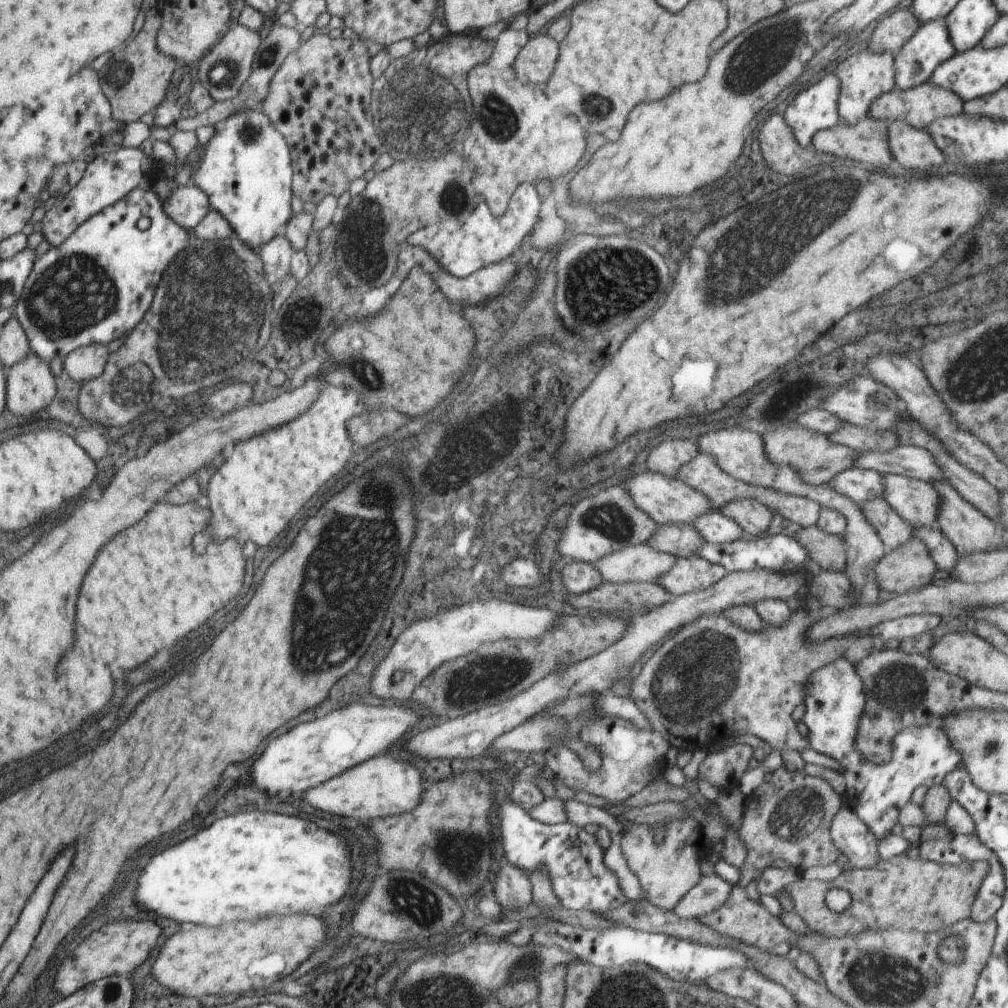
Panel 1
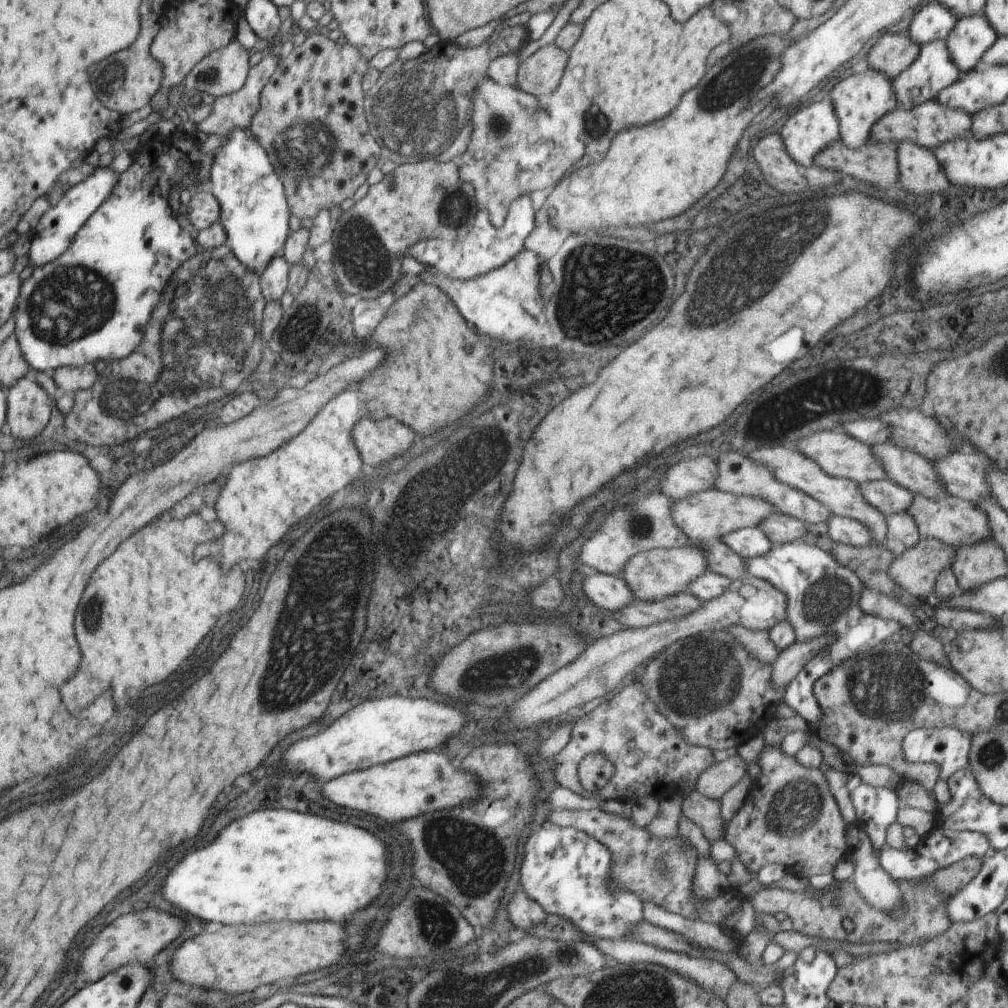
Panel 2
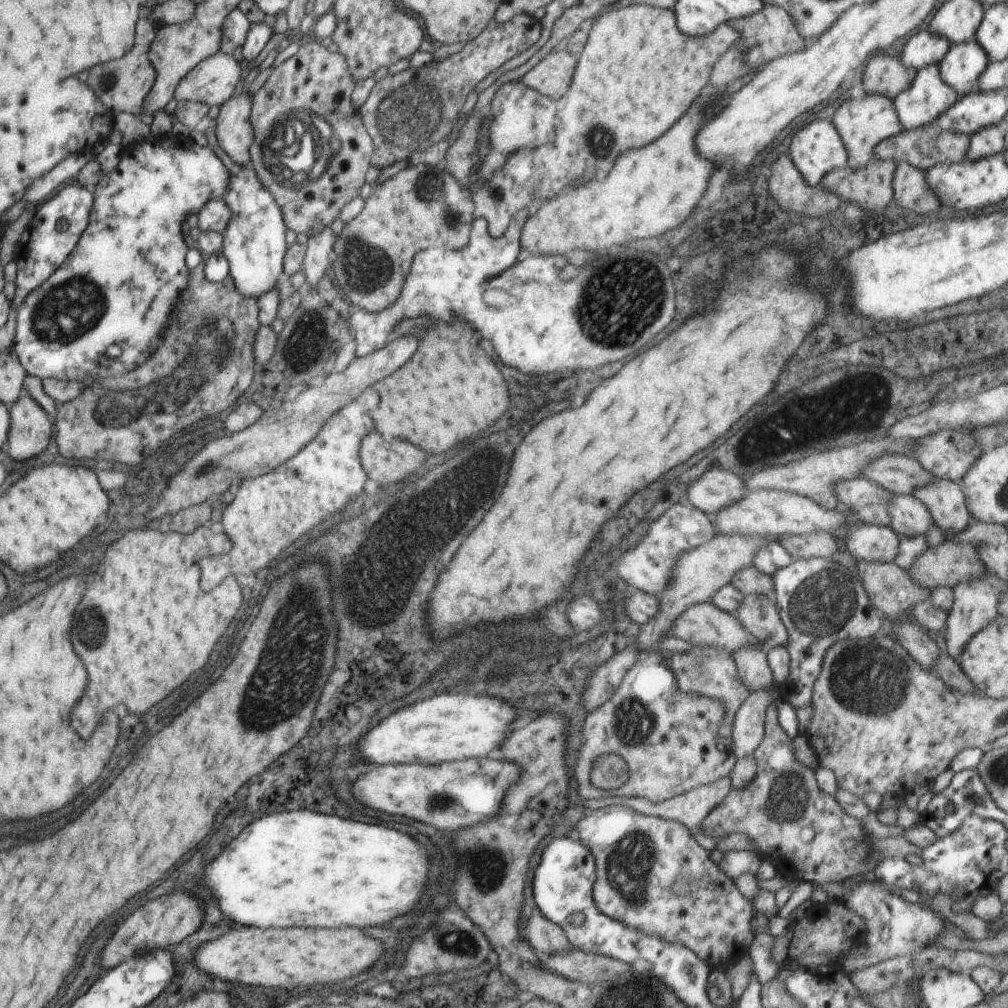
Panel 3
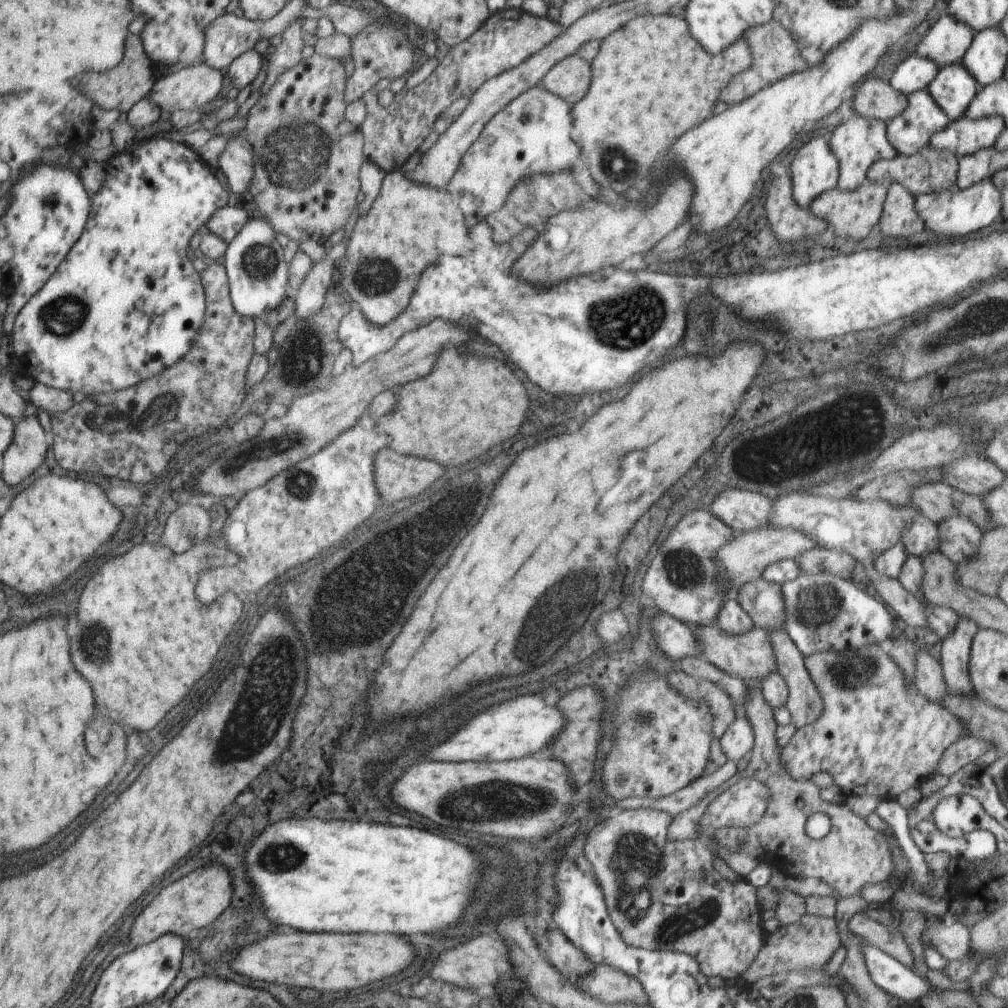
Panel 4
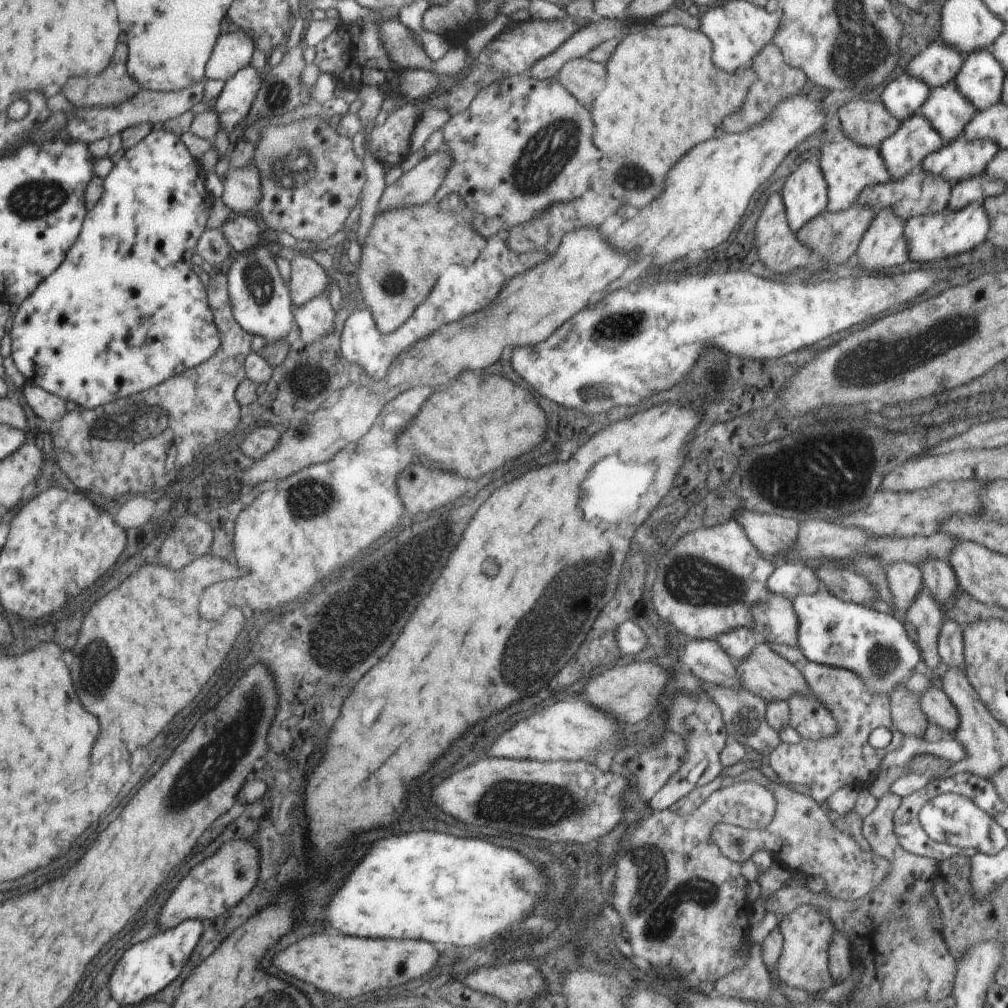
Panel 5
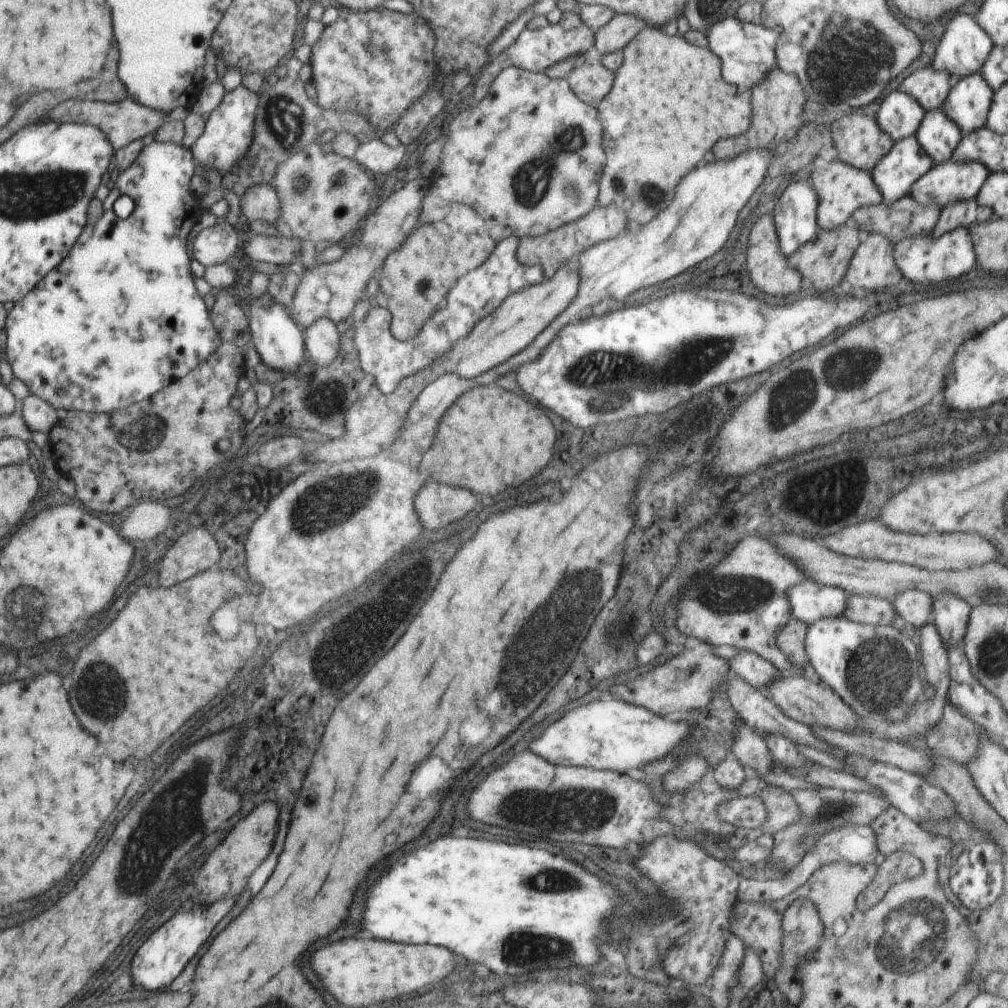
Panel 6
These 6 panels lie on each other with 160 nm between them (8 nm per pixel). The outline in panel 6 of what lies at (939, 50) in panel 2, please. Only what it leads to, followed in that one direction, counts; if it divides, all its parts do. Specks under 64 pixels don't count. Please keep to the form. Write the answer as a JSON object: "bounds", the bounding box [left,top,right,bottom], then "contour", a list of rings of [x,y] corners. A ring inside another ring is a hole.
{"bounds":[871,135,933,205],"contour":[[[914,135],[899,140],[871,172],[872,180],[887,205],[909,194],[913,184],[933,167]]]}

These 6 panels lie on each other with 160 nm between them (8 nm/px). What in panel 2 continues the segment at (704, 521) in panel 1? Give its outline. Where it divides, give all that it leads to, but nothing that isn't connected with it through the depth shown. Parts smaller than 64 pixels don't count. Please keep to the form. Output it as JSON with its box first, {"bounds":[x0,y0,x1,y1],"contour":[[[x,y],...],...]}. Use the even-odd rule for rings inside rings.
{"bounds":[722,527,773,557],"contour":[[[746,527],[727,534],[722,540],[741,557],[764,556],[773,547],[770,539],[758,527]]]}

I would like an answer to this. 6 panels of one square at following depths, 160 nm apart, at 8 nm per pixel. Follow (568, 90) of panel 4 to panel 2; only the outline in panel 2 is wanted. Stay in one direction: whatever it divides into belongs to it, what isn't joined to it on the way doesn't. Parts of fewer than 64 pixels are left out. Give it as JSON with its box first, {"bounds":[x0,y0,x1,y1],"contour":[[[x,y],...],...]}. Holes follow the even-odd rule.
{"bounds":[517,44,569,96],"contour":[[[555,44],[540,48],[519,66],[517,84],[525,93],[534,96],[550,96],[564,74],[569,53]]]}

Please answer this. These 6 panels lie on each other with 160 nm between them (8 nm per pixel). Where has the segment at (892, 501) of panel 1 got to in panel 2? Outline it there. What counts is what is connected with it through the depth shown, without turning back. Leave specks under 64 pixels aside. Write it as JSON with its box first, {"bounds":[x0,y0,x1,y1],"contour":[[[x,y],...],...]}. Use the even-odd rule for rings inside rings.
{"bounds":[907,495,993,548],"contour":[[[922,495],[914,496],[914,502],[907,512],[914,517],[922,539],[932,537],[955,548],[993,540],[993,532],[989,525],[987,512],[970,501],[950,495],[943,499],[936,498],[934,501]]]}

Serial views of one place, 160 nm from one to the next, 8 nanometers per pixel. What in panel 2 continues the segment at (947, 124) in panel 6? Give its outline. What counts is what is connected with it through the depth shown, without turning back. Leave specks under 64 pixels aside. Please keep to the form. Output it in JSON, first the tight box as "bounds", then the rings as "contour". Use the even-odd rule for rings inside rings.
{"bounds":[945,13,997,76],"contour":[[[980,13],[956,21],[945,43],[960,76],[980,66],[982,55],[996,42],[997,34]]]}

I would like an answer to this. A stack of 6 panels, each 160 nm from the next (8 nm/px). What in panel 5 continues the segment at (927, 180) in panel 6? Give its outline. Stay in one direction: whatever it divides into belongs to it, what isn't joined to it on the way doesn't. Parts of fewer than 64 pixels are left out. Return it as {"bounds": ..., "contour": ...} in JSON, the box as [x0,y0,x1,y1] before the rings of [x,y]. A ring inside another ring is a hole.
{"bounds":[921,134,1000,188],"contour":[[[960,134],[950,144],[926,156],[921,167],[924,176],[926,171],[942,176],[952,188],[956,182],[985,173],[999,149],[1000,146],[992,140],[966,140],[966,136]]]}

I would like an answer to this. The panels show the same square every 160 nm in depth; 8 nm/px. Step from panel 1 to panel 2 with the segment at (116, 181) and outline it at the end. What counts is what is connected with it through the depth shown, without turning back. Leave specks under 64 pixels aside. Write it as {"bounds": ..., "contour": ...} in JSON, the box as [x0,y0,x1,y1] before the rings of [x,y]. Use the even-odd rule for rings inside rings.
{"bounds":[29,168,119,268],"contour":[[[96,168],[95,173],[86,180],[71,186],[62,199],[50,207],[40,218],[34,227],[34,236],[31,236],[29,249],[29,264],[34,268],[44,267],[45,264],[55,261],[61,254],[66,252],[70,243],[74,240],[82,225],[97,211],[97,208],[110,196],[113,186],[119,179],[119,175],[112,170]]]}

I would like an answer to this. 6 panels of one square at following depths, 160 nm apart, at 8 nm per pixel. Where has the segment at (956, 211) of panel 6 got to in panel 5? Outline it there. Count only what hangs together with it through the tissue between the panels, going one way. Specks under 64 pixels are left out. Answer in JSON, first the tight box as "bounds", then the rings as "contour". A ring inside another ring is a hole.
{"bounds":[947,173,1006,212],"contour":[[[987,173],[978,174],[974,178],[954,184],[947,208],[956,212],[972,202],[983,204],[988,196],[1000,196],[1005,190],[1006,184],[1002,180],[990,178]]]}

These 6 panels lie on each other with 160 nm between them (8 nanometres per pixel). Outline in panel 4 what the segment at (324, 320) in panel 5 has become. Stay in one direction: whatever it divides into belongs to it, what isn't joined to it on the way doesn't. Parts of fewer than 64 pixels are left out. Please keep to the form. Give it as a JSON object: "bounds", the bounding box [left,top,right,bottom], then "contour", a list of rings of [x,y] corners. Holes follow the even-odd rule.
{"bounds":[292,254,334,320],"contour":[[[325,254],[320,262],[313,264],[305,278],[304,284],[297,290],[297,299],[292,302],[297,320],[311,319],[324,306],[326,292],[333,290],[334,262],[331,254]]]}

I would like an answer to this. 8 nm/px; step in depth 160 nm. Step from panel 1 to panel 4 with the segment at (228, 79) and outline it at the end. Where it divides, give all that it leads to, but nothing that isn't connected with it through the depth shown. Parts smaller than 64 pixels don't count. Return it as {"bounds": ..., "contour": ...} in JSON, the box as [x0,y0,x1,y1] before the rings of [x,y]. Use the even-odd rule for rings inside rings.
{"bounds":[145,62,228,112],"contour":[[[202,62],[199,65],[158,77],[145,98],[152,101],[156,107],[161,108],[161,112],[191,112],[222,96],[227,87],[228,81],[225,81],[224,74]]]}

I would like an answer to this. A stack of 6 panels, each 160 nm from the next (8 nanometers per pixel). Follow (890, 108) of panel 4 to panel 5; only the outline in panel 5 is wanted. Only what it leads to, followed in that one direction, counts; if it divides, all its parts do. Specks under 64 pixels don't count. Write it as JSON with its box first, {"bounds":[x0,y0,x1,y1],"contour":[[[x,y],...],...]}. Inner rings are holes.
{"bounds":[838,96,901,148],"contour":[[[863,96],[842,107],[838,118],[844,136],[868,148],[879,148],[901,126],[901,121],[888,112],[880,99],[872,100]]]}

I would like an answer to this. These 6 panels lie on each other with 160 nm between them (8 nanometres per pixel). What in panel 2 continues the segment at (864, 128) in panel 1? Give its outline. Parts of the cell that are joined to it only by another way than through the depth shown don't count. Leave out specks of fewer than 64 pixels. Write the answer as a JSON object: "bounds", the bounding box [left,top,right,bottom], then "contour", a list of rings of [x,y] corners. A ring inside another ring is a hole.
{"bounds":[813,139,899,188],"contour":[[[870,139],[862,148],[851,149],[841,140],[838,140],[829,145],[824,151],[821,151],[813,160],[813,164],[821,169],[840,173],[842,176],[852,176],[852,178],[866,182],[870,186],[890,188],[892,184],[898,183],[899,180],[899,168],[896,164],[896,158],[897,148],[894,142],[877,143],[875,140]]]}

